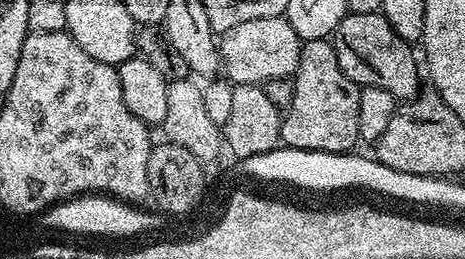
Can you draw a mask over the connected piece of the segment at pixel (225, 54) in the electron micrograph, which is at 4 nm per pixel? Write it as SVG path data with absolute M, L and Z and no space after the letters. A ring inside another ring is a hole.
M286 17L245 20L237 28L229 28L217 42L222 73L232 84L262 84L265 80L281 80L294 75L303 42L293 32Z

